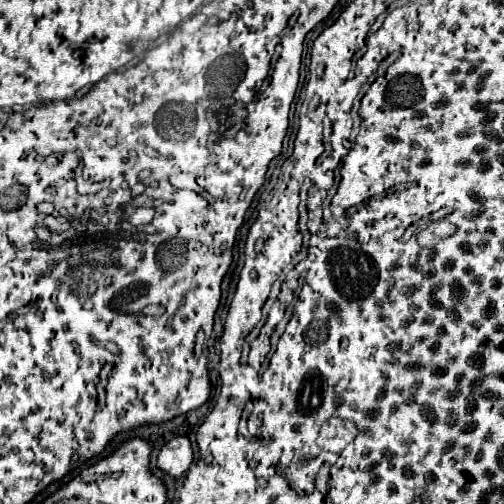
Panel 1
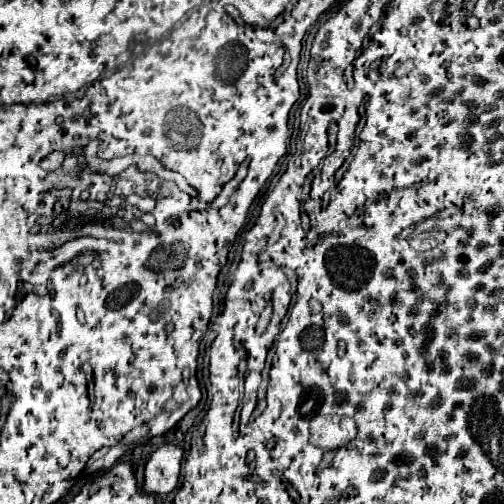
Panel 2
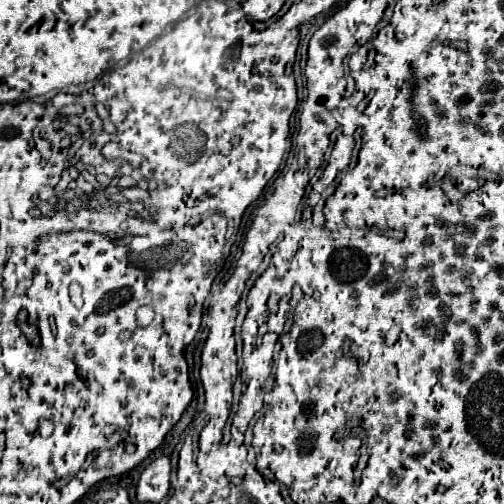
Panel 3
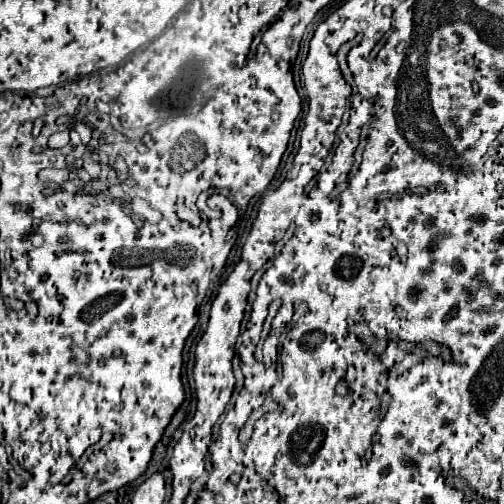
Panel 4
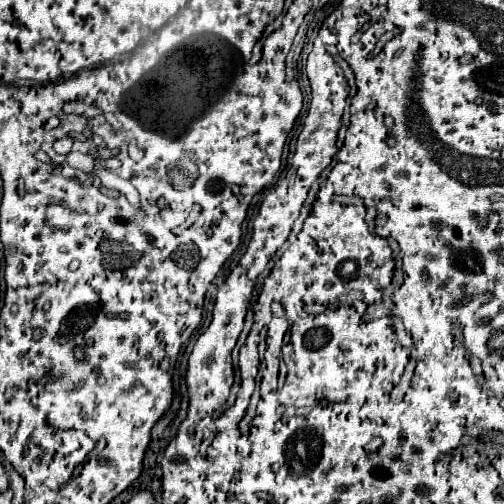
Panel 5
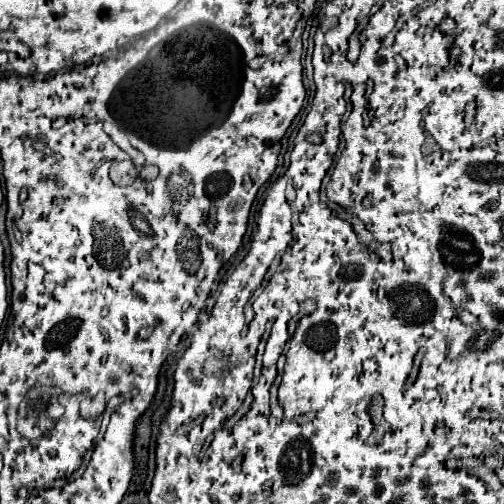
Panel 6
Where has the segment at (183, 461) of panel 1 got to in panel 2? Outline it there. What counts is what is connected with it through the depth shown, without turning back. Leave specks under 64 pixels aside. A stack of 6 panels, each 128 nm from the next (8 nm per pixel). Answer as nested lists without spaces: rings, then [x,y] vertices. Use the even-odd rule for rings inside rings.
[[[174,444],[160,446],[148,460],[144,470],[146,494],[168,494],[176,488],[182,464],[182,448]]]

